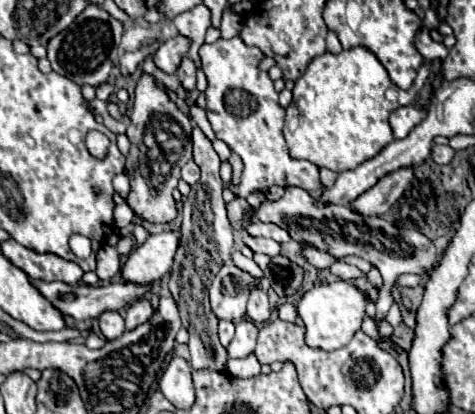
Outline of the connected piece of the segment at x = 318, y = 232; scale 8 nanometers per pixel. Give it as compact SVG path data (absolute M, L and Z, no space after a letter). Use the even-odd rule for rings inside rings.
M287 187L285 195L281 199L277 199L277 201L265 199L259 207L249 207L249 209L253 213L253 217L251 217L253 221L279 225L285 231L289 231L293 241L297 241L301 245L311 245L319 251L329 253L335 259L355 255L355 257L369 261L373 267L377 267L383 277L383 285L385 285L375 302L377 328L394 302L391 285L395 283L395 279L403 273L425 275L427 269L431 269L437 259L433 243L427 237L423 237L423 233L411 231L411 229L399 229L381 217L363 217L363 215L355 213L351 207L323 203L299 187Z

